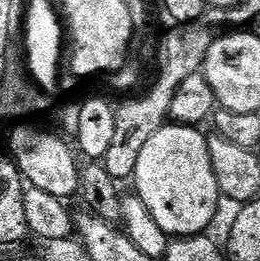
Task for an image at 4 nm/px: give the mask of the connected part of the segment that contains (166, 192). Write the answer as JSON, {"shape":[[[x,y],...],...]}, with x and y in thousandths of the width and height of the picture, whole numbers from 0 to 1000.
{"shape":[[[642,475],[612,506],[596,506],[581,536],[565,536],[550,582],[535,582],[535,628],[519,628],[519,659],[504,686],[508,709],[527,709],[515,713],[519,736],[581,812],[596,858],[650,900],[654,916],[746,912],[754,897],[788,897],[835,820],[835,785],[854,785],[858,774],[842,705],[827,705],[827,659],[812,644],[804,529],[773,510],[754,483]]]}

